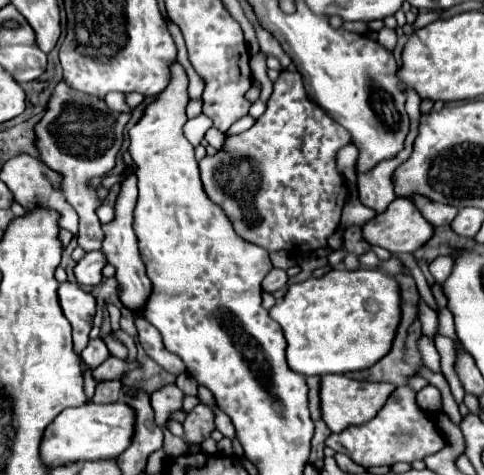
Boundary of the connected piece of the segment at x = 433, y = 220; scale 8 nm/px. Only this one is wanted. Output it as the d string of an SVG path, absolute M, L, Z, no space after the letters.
M419 193L409 195L409 199L415 203L415 207L419 209L419 213L421 213L433 227L449 225L449 223L453 221L453 217L457 215L457 207L453 207L453 205L441 205L441 203L429 201L427 197L421 197Z

